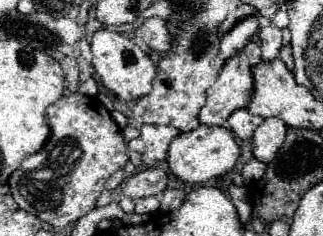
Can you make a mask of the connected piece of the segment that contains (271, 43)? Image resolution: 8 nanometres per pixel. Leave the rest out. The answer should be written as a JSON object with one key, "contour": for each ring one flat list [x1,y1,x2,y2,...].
{"contour":[[268,24,268,26,260,26,258,30,260,34,260,48,262,48,262,58,272,60,278,56,278,50,282,46,282,30]]}

